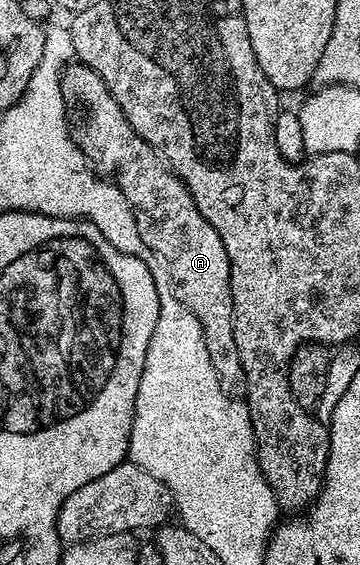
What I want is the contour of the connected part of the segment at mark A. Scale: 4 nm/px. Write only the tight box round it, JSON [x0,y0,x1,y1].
[61,62,247,399]

